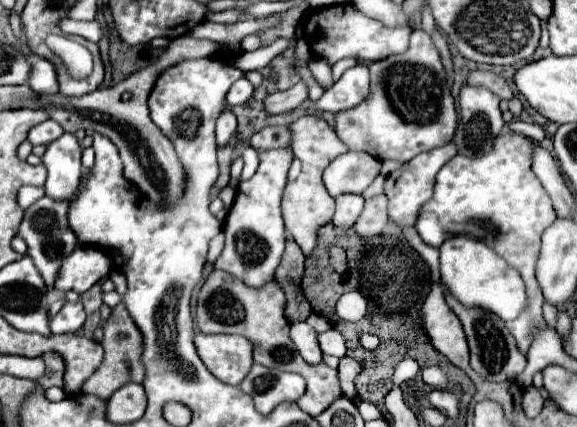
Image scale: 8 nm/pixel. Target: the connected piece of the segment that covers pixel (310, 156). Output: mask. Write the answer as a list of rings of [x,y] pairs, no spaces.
[[[312,115],[300,117],[296,123],[290,125],[290,129],[294,133],[292,151],[302,163],[302,173],[296,181],[288,183],[284,189],[281,202],[282,217],[290,237],[300,245],[304,255],[310,255],[316,247],[318,229],[330,223],[335,212],[335,200],[328,195],[322,183],[322,173],[326,165],[332,163],[332,159],[336,159],[338,155],[342,155],[342,151],[348,151],[348,147],[338,139],[334,129],[330,129],[328,123],[320,117],[312,117]]]

